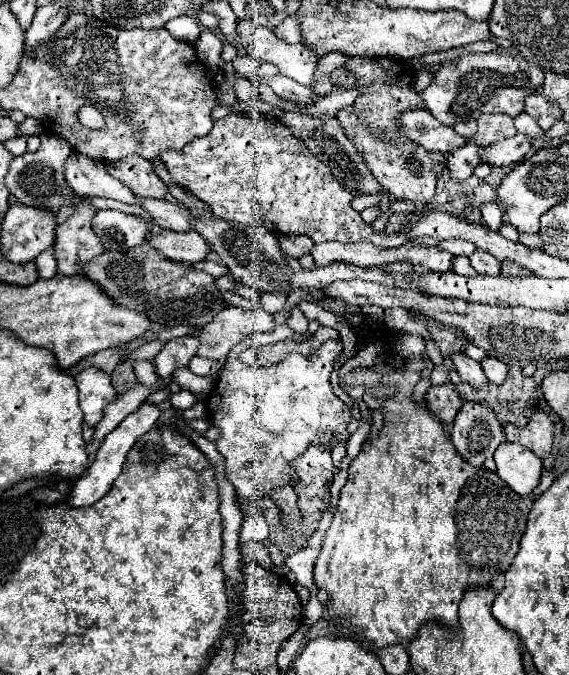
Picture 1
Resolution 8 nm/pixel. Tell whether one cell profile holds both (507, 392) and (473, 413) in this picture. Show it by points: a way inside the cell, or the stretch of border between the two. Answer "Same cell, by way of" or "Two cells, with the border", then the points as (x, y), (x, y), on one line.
Two cells, with the border (465, 402), (479, 403), (488, 406), (489, 410), (493, 412), (493, 414), (496, 416), (496, 419), (498, 419), (498, 421), (502, 424), (503, 428)

